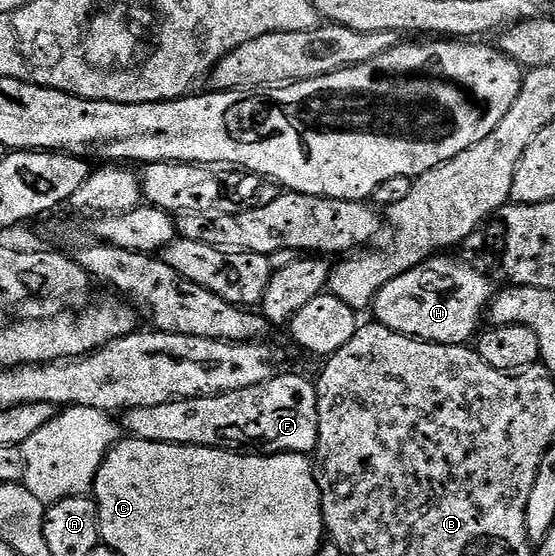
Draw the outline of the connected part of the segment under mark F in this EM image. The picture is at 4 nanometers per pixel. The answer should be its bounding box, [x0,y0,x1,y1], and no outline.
[121,373,319,456]

